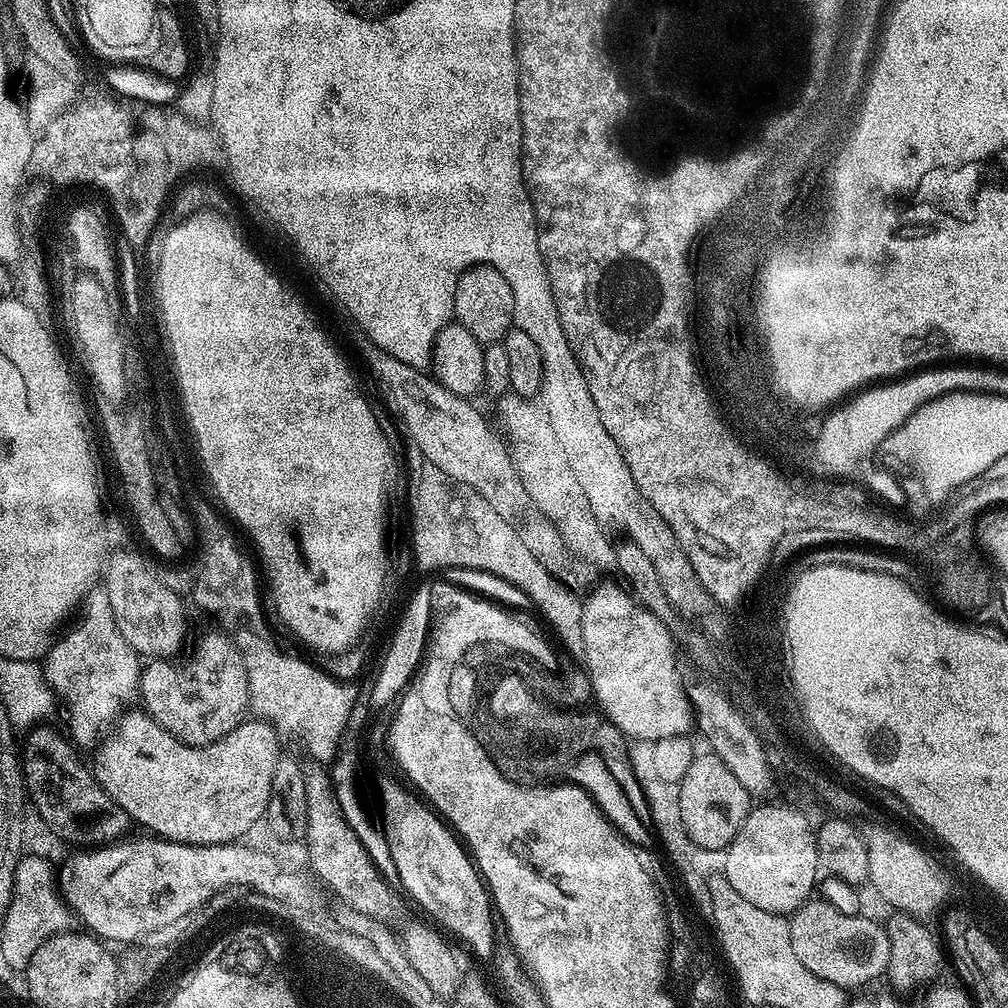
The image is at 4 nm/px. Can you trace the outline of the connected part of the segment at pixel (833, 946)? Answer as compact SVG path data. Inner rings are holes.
M809 899L807 904L791 913L788 926L790 946L794 946L798 962L802 962L817 981L825 980L828 986L845 990L860 988L879 976L883 977L890 962L888 933L883 923L875 924L866 916L842 914L822 899Z

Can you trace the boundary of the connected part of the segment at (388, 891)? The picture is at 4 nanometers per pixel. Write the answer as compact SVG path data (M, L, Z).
M316 766L313 772L307 773L308 782L308 846L307 867L309 869L321 869L323 887L329 888L335 899L347 909L351 909L357 917L374 918L381 923L391 925L396 912L404 908L399 900L398 892L391 889L383 880L382 874L376 869L374 862L369 859L362 842L355 836L347 822L343 818L339 806L336 804L336 796L330 783L330 776L323 767Z

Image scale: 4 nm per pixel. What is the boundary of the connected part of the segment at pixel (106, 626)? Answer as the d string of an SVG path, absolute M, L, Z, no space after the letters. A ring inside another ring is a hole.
M97 593L89 596L87 601L88 611L83 624L76 629L73 637L59 643L59 648L48 662L48 678L63 696L58 704L68 719L67 735L80 750L91 744L99 745L117 717L133 703L132 691L140 689L142 671L141 657L118 630L110 599L105 599L103 593Z

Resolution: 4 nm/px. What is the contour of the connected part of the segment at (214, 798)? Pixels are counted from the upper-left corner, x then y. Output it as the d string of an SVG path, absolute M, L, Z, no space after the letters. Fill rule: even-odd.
M143 710L132 711L127 711L119 719L115 730L103 741L98 750L100 754L96 758L96 768L94 767L94 775L98 783L100 783L100 787L104 788L109 798L128 815L129 821L136 823L137 820L142 827L149 828L152 831L149 833L166 840L172 840L176 844L231 844L246 837L245 829L248 828L248 825L257 821L261 817L262 812L266 810L266 806L272 802L272 783L274 782L276 765L282 759L279 740L281 737L278 735L277 729L267 719L254 718L256 720L251 720L251 718L248 718L241 722L234 730L230 730L230 734L226 734L218 742L208 744L204 748L195 748L189 744L184 744L166 730L159 728L149 718L147 712Z

